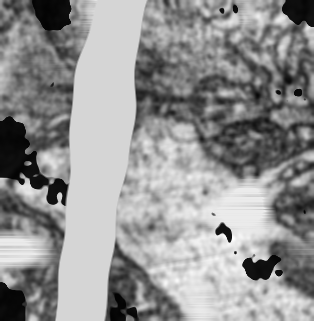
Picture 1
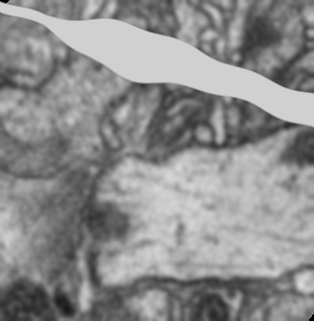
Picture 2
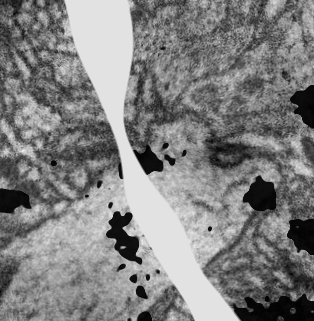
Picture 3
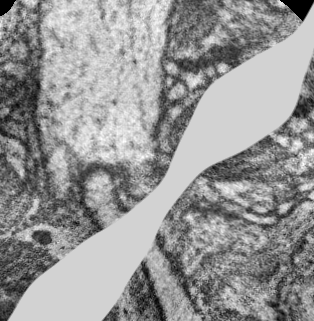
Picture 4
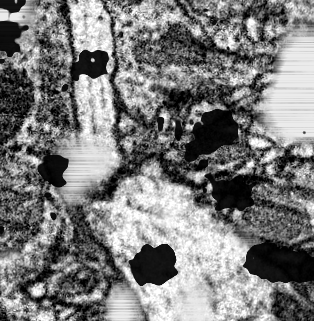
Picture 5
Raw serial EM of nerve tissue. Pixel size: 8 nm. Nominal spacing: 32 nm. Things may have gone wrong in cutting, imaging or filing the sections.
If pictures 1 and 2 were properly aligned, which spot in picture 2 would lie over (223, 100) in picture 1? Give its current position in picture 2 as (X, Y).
(128, 119)

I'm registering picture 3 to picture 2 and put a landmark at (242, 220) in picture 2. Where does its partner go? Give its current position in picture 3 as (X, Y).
(112, 259)

